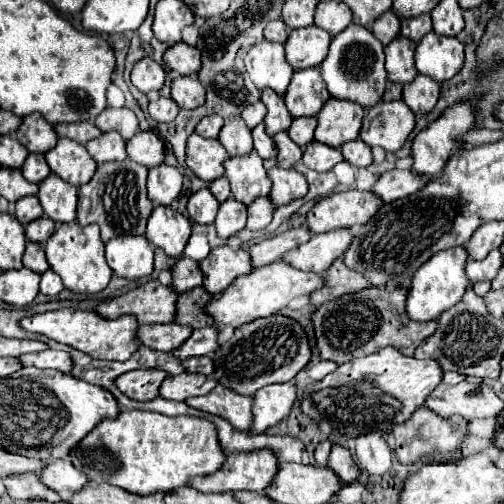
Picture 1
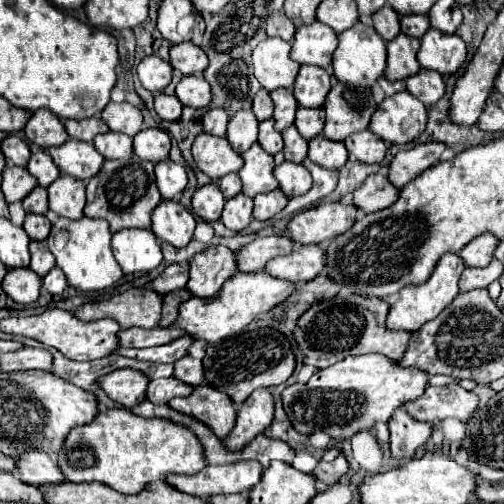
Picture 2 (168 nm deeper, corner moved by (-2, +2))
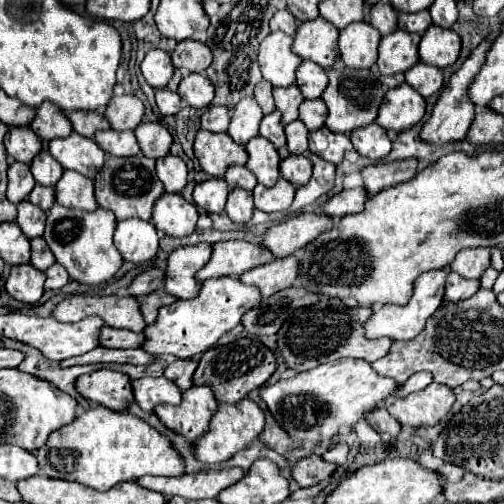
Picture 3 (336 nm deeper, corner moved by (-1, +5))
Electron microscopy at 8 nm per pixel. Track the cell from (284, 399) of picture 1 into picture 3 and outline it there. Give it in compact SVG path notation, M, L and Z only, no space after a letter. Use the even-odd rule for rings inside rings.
M248 397L238 401L238 403L234 403L234 405L220 403L216 413L210 419L208 433L194 441L194 449L192 451L196 451L196 459L200 459L202 463L208 463L208 465L222 463L222 461L228 461L230 457L234 457L244 447L248 447L260 435L262 429L264 429L264 413Z

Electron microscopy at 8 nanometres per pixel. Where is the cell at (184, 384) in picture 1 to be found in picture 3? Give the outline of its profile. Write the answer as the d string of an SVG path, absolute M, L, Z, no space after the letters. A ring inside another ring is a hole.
M142 377L132 381L132 391L134 391L134 401L142 407L142 411L152 413L152 409L158 403L170 403L178 405L182 399L180 389L164 379L164 377Z

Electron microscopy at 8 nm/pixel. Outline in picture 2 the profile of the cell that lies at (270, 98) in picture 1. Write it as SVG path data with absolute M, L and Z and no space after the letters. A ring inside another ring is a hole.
M277 88L271 92L273 104L275 104L275 112L273 112L273 120L275 120L275 130L283 130L287 126L293 124L295 120L295 112L297 112L297 102L293 98L293 94L287 88Z

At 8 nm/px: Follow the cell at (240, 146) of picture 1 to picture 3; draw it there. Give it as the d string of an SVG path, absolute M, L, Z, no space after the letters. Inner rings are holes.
M254 97L240 99L240 103L234 107L228 135L230 135L238 145L246 145L252 137L258 135L260 119L262 119L262 109L260 109L260 105L256 103L256 99L254 99Z

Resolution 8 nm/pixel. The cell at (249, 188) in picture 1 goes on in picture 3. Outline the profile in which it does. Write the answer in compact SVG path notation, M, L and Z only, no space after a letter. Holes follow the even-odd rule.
M254 137L246 143L246 151L250 155L246 167L258 177L258 183L272 187L280 177L280 171L278 171L280 157L276 147L264 137Z

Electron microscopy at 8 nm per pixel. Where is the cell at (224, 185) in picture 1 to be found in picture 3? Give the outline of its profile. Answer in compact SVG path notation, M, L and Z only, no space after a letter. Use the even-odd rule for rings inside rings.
M234 165L234 167L228 167L226 171L226 183L230 189L236 189L236 187L242 187L242 189L248 189L252 191L256 187L256 177L252 177L252 171L248 171L248 167L240 167L240 165Z

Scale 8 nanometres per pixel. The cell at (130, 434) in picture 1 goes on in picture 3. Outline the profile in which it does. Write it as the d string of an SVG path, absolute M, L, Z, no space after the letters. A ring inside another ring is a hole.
M90 407L78 417L56 429L46 447L36 451L40 473L46 477L76 481L96 491L108 491L116 483L134 481L144 475L182 475L184 461L172 449L170 441L152 429L146 421L130 415L128 411L116 413L106 407Z

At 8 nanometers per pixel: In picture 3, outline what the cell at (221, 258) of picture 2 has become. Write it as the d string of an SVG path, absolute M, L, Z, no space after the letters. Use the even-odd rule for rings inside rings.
M198 243L188 247L178 247L168 257L166 277L164 277L164 291L174 295L176 299L192 299L200 283L196 281L196 271L202 269L212 255L212 245Z

